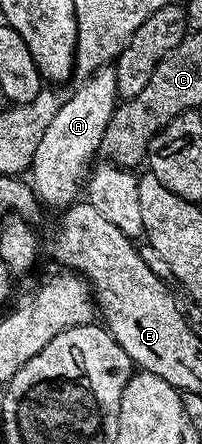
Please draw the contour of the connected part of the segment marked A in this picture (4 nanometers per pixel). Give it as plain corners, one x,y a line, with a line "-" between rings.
112,65
99,67
80,83
81,87
70,98
62,101
59,112
51,120
39,148
35,148
31,167
31,185
42,207
50,206
56,212
78,201
80,192
87,182
91,163
101,149
101,141
107,132
107,124
113,119
119,105
117,92
117,71

